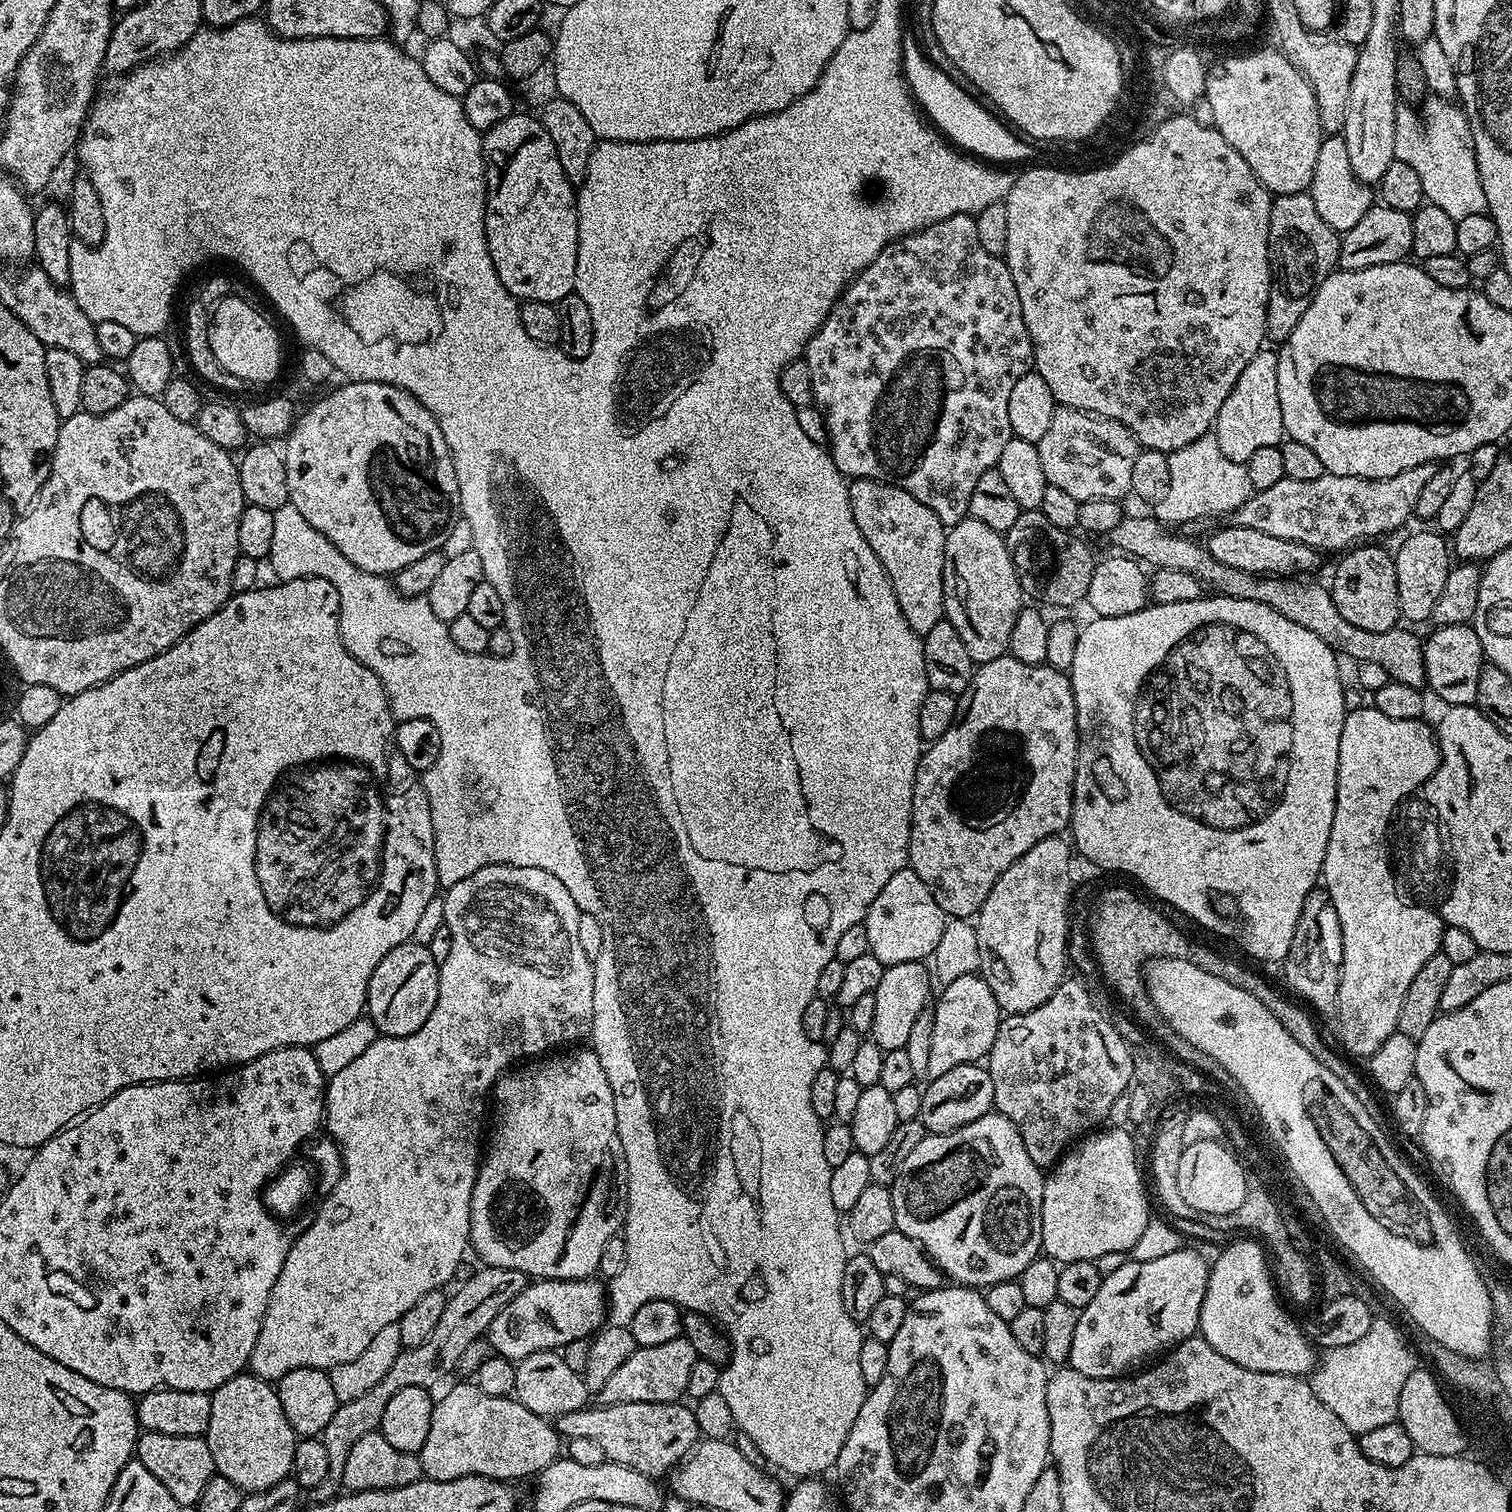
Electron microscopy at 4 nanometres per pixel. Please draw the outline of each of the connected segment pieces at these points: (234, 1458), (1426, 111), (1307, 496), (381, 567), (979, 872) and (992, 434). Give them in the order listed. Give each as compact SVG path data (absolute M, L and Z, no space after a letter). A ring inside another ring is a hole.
M241 1374L218 1386L211 1398L206 1439L216 1472L230 1478L245 1494L289 1479L298 1437L278 1402L275 1387L260 1376Z
M1429 95L1418 111L1412 106L1396 109L1396 159L1406 162L1406 166L1418 173L1425 201L1450 214L1450 218L1458 221L1470 214L1482 214L1488 207L1486 190L1482 190L1474 138L1464 109L1451 99ZM1418 111L1420 116L1416 113Z
M1435 463L1414 466L1394 474L1394 478L1358 478L1325 472L1322 478L1298 482L1285 476L1282 482L1261 492L1253 491L1251 498L1234 513L1234 523L1243 528L1286 538L1305 544L1321 553L1343 553L1361 542L1372 542L1413 519L1418 494L1426 481L1434 478Z
M365 380L344 382L341 388L336 388L329 396L322 397L309 412L299 413L296 423L292 425L292 431L286 437L286 443L288 445L283 445L282 451L286 462L286 490L289 504L296 507L298 514L302 514L302 518L306 518L306 522L310 522L310 526L314 526L318 534L330 538L330 542L334 542L334 546L338 546L338 550L346 554L350 562L354 562L354 566L370 574L388 576L401 572L403 568L410 566L410 562L418 562L418 558L426 558L426 554L443 549L450 530L461 515L458 474L454 474L452 455L446 446L446 438L442 438L442 430L434 414L430 414L430 410L426 410L426 406L422 406L422 402L414 398L414 394L382 382Z
M1007 654L994 658L994 662L986 662L979 665L972 673L972 680L966 686L964 692L959 693L956 701L956 717L950 726L950 730L946 730L946 734L942 734L942 738L931 741L923 749L920 757L920 765L916 771L914 778L914 798L912 799L912 825L910 826L910 842L908 843L908 864L918 874L918 878L922 878L922 882L926 882L926 886L930 886L930 894L934 894L934 902L938 902L938 906L943 910L945 917L963 917L972 918L979 913L982 902L986 902L986 894L990 894L990 890L994 890L994 882L998 882L998 878L1002 878L1002 874L1014 862L1018 862L1018 858L1022 858L1022 854L1026 854L1026 850L1030 850L1030 846L1038 846L1038 842L1042 842L1051 836L1061 835L1071 825L1072 822L1072 791L1074 790L1074 774L1076 773L1076 763L1078 762L1078 730L1076 729L1076 707L1074 706L1074 694L1072 686L1067 675L1064 676L1056 668L1051 668L1051 663L1043 664L1027 664L1026 662L1018 662L1018 658Z
M954 214L954 218L934 222L934 226L903 236L885 246L882 254L878 254L878 258L874 258L870 266L855 273L851 283L841 291L836 305L828 311L813 336L808 338L803 359L808 361L810 382L814 382L815 407L824 415L828 431L827 447L831 451L834 466L838 466L845 478L880 480L883 484L893 484L914 494L914 498L918 498L922 506L930 506L930 510L938 514L945 526L956 524L968 516L970 494L974 494L978 478L982 478L986 470L995 468L998 458L1002 458L1002 449L1013 438L1010 426L1010 390L1014 390L1014 382L1018 382L1018 378L1034 368L1032 339L1022 318L1018 286L1014 286L1014 278L1007 263L983 248L978 238L976 217L966 214Z

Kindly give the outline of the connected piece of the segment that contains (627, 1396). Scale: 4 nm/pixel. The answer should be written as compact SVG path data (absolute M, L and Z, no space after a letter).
M686 1339L662 1342L659 1346L636 1348L614 1375L606 1381L606 1386L598 1394L601 1405L625 1404L626 1402L654 1402L671 1404L679 1401L686 1393L686 1382L690 1379L690 1369L698 1359L694 1346Z

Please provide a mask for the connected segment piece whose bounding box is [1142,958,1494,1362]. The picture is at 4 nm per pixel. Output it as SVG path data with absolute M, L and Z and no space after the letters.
M1175 958L1149 960L1142 969L1142 975L1144 985L1148 988L1148 997L1154 1003L1160 1004L1162 1010L1168 1015L1170 1026L1175 1026L1178 1029L1178 1034L1190 1034L1190 1038L1194 1042L1200 1043L1203 1052L1209 1052L1210 1058L1220 1060L1233 1072L1233 1076L1240 1079L1242 1088L1251 1094L1253 1100L1256 1100L1258 1114L1261 1115L1262 1122L1268 1128L1269 1135L1280 1148L1285 1163L1288 1164L1290 1171L1297 1176L1298 1182L1314 1198L1323 1223L1328 1223L1328 1228L1336 1235L1337 1242L1350 1255L1356 1256L1357 1262L1396 1299L1397 1306L1425 1332L1423 1335L1427 1339L1446 1346L1446 1350L1454 1350L1460 1356L1473 1362L1479 1361L1481 1359L1479 1356L1486 1355L1491 1350L1492 1344L1494 1348L1494 1317L1488 1280L1485 1277L1480 1277L1480 1272L1476 1269L1476 1264L1472 1261L1472 1256L1468 1253L1468 1248L1464 1245L1464 1240L1460 1237L1455 1222L1448 1217L1447 1210L1436 1201L1435 1194L1424 1185L1423 1178L1396 1153L1395 1146L1388 1141L1387 1134L1380 1129L1382 1127L1381 1121L1370 1118L1370 1114L1362 1107L1362 1102L1358 1102L1358 1098L1354 1098L1354 1094L1350 1094L1350 1090L1346 1090L1342 1078L1336 1077L1331 1070L1326 1070L1326 1066L1322 1066L1322 1062L1318 1062L1318 1058L1314 1058L1314 1054L1310 1054L1310 1050L1306 1050L1306 1046L1302 1046L1302 1042L1298 1042L1298 1038L1294 1038L1294 1034L1290 1034L1290 1030L1286 1030L1286 1026L1282 1026L1282 1022L1278 1022L1278 1018L1274 1018L1274 1014L1270 1010L1266 1010L1266 1006L1262 1002L1258 1002L1258 998L1254 998L1254 994L1250 994L1238 986L1230 986L1230 982L1226 982L1226 978L1218 978L1214 974L1202 970L1202 966L1194 966L1194 962Z

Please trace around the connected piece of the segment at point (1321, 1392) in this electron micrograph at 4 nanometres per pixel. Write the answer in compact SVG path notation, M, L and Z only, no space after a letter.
M1376 1318L1358 1342L1327 1349L1312 1369L1310 1383L1314 1394L1318 1394L1318 1402L1332 1411L1342 1421L1342 1426L1359 1434L1397 1419L1402 1388L1416 1367L1418 1360L1411 1346L1404 1341L1403 1334L1390 1321Z

